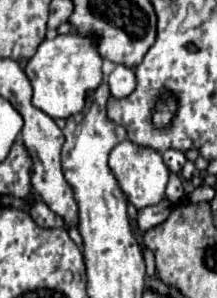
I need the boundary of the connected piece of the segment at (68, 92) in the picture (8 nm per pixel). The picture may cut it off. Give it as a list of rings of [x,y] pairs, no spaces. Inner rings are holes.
[[[54,35],[42,41],[36,55],[26,65],[26,75],[32,83],[32,103],[52,119],[68,119],[80,113],[86,105],[88,91],[102,83],[102,57],[98,53],[98,39],[94,35]]]

